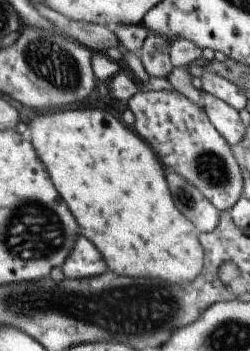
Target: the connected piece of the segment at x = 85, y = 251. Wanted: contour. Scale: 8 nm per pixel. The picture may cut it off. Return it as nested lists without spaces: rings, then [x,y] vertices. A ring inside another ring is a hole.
[[[82,236],[76,238],[72,254],[62,264],[64,278],[88,278],[106,272],[104,260],[98,256],[98,250]]]

